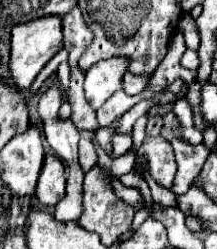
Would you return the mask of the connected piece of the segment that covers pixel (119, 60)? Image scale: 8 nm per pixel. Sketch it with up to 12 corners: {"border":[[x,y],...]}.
{"border":[[109,57],[85,73],[85,97],[99,109],[123,87],[129,57]]}

